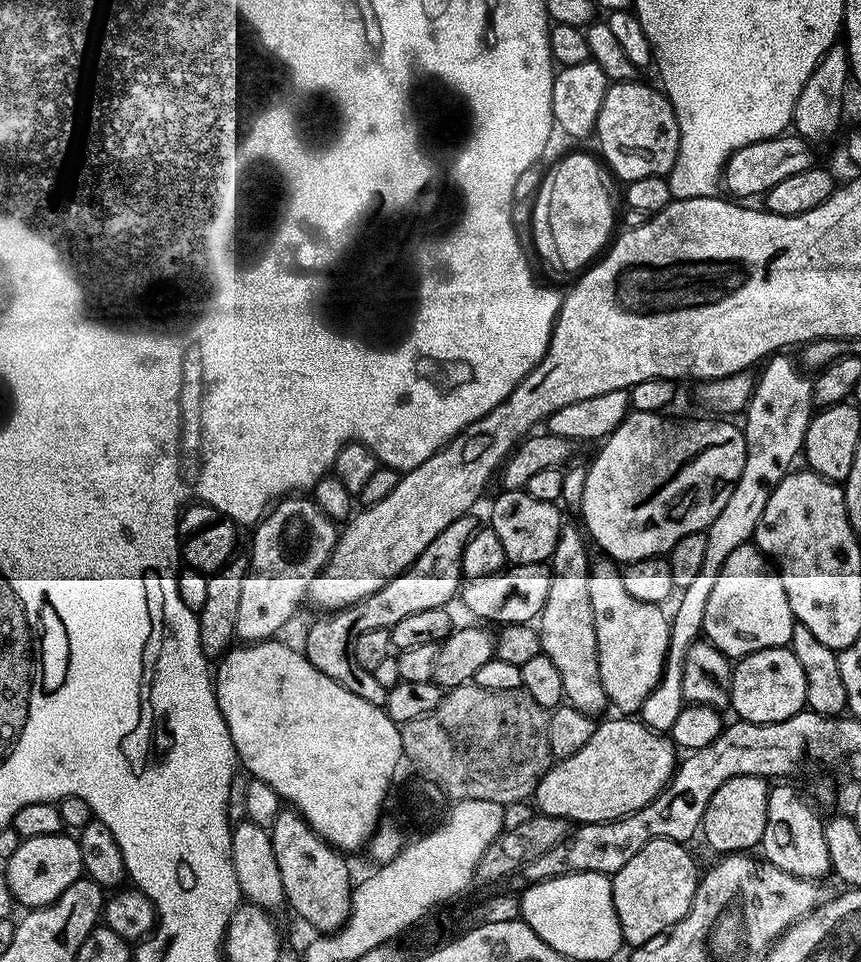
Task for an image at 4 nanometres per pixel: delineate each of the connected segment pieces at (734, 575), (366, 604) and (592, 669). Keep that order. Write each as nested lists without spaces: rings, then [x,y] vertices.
[[[750,542],[734,550],[726,558],[706,602],[703,635],[728,659],[737,660],[758,650],[787,647],[794,624],[795,616],[790,610],[785,587],[767,557]]]
[[[469,514],[462,518],[454,518],[426,550],[422,550],[420,557],[412,563],[402,574],[393,580],[388,580],[382,590],[370,594],[370,598],[362,598],[362,602],[351,604],[349,608],[339,608],[336,612],[320,614],[316,621],[308,628],[304,636],[302,651],[315,668],[322,670],[326,678],[334,678],[350,694],[358,694],[358,698],[366,698],[366,702],[383,705],[386,690],[378,678],[370,670],[362,670],[358,666],[358,658],[354,658],[354,646],[366,630],[391,630],[402,618],[410,614],[419,614],[422,610],[434,610],[451,605],[451,600],[457,599],[462,587],[462,550],[466,550],[466,542],[476,533],[478,521],[475,515]]]
[[[572,520],[565,521],[560,528],[558,544],[554,554],[549,560],[549,572],[551,574],[550,591],[546,598],[546,605],[538,617],[537,632],[540,636],[541,653],[548,656],[562,677],[565,701],[569,707],[582,710],[588,716],[597,717],[604,708],[607,709],[608,695],[602,687],[601,670],[598,667],[597,635],[594,629],[594,612],[590,603],[590,582],[592,557],[588,554],[590,549],[587,537],[583,529]]]

